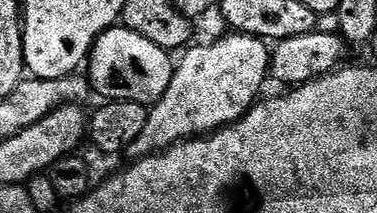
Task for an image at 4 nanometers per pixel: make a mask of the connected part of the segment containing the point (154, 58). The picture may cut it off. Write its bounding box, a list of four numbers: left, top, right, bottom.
[88,26,174,106]

